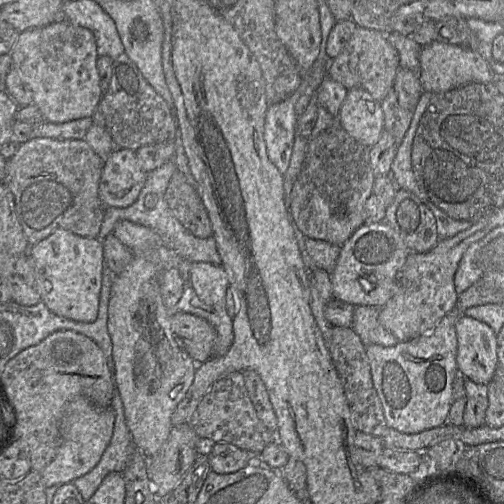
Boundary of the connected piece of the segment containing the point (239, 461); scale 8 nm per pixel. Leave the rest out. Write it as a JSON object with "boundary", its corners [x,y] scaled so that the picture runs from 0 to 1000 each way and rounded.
{"boundary":[[[448,877],[415,881],[413,909],[419,931],[433,940],[462,938],[496,921],[496,899]]]}

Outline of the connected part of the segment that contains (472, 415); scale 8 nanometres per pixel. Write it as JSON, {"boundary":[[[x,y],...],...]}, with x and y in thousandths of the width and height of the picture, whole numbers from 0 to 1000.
{"boundary":[[[923,750],[921,772],[927,798],[919,821],[919,845],[942,851],[962,843],[962,825],[970,804],[966,764],[944,762]]]}

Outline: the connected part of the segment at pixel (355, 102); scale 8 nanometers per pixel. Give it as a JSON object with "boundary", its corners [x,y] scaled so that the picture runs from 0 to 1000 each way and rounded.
{"boundary":[[[694,177],[675,212],[671,244],[694,270],[736,294],[762,258],[756,202],[722,177]]]}

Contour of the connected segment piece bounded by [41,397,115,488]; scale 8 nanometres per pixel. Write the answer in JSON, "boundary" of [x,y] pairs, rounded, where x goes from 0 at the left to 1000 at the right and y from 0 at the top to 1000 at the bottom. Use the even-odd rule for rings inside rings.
{"boundary":[[[149,788],[129,808],[119,849],[119,885],[103,915],[81,935],[87,964],[141,958],[181,935],[216,883],[228,821],[220,810],[196,810],[169,788]]]}

